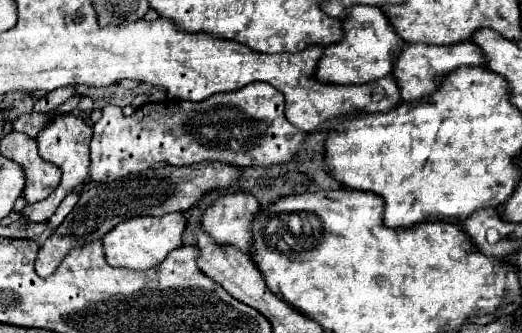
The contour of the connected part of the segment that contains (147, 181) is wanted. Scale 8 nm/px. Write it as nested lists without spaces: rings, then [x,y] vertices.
[[[196,163],[186,167],[152,167],[136,175],[128,175],[114,183],[86,183],[80,201],[62,221],[62,225],[52,233],[50,239],[40,247],[36,257],[36,273],[40,277],[52,275],[60,261],[68,255],[68,251],[78,249],[80,245],[102,239],[108,231],[112,231],[120,221],[132,219],[136,215],[166,215],[176,211],[192,209],[206,193],[228,189],[240,181],[240,169],[228,165],[214,165],[214,163]]]

